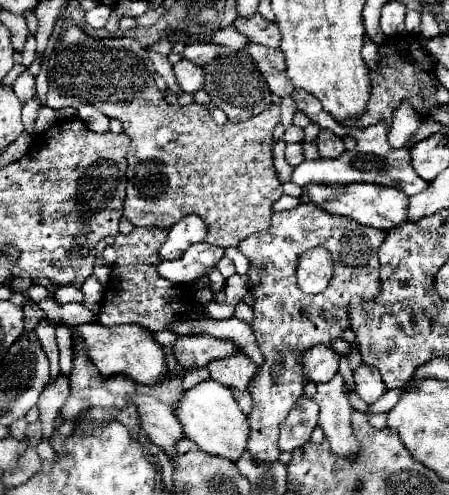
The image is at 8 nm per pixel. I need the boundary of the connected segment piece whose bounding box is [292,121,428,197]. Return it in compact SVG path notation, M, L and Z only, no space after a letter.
M376 123L370 125L366 129L356 129L356 141L358 145L352 151L344 151L340 157L336 159L304 159L298 167L294 167L292 173L292 181L300 187L308 187L308 185L350 185L350 183L378 183L378 185L390 185L390 187L400 187L404 189L404 193L416 195L420 191L424 191L424 187L428 187L428 183L424 179L420 179L420 175L410 169L410 151L406 147L402 149L392 149L388 145L388 127L386 123Z

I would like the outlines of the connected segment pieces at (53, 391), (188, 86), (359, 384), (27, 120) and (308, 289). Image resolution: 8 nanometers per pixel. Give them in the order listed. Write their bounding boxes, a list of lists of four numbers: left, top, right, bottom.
[[38,375,68,437],[174,59,206,93],[354,363,386,405],[22,99,40,135],[298,249,332,293]]

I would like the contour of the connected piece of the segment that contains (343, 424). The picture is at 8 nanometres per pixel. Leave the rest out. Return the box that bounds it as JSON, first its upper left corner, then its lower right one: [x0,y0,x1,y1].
[314,373,358,457]

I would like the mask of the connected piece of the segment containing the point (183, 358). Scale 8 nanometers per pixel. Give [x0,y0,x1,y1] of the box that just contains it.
[174,335,238,373]

